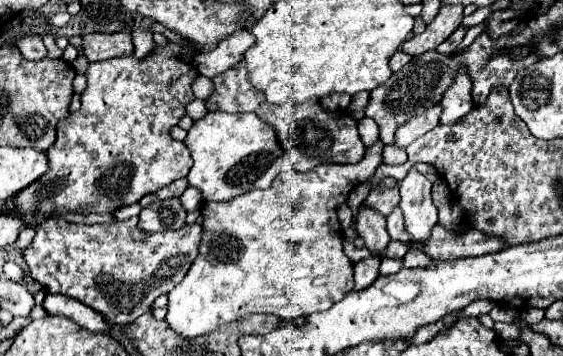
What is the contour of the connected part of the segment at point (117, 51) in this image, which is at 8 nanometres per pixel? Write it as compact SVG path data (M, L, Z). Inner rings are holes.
M121 31L121 33L83 35L83 55L89 61L103 61L131 53L133 53L133 41L129 33Z

